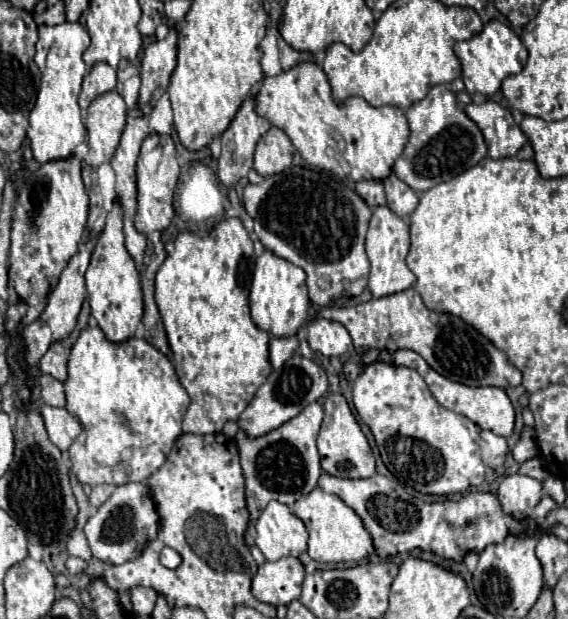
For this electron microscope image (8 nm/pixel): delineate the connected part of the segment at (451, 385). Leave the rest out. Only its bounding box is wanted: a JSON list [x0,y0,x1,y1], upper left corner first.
[391,349,515,437]

